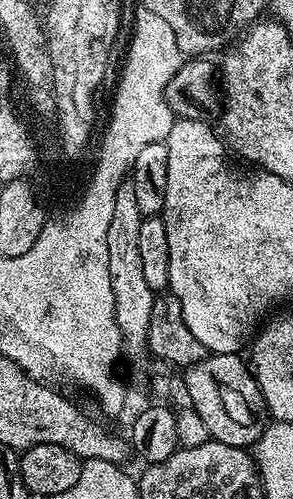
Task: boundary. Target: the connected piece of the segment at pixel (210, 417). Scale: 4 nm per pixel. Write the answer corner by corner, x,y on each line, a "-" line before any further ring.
210,353
196,365
185,368
184,376
191,405
196,413
200,413
204,425
208,425
211,439
224,445
253,448
268,426
268,412
247,360
241,354

